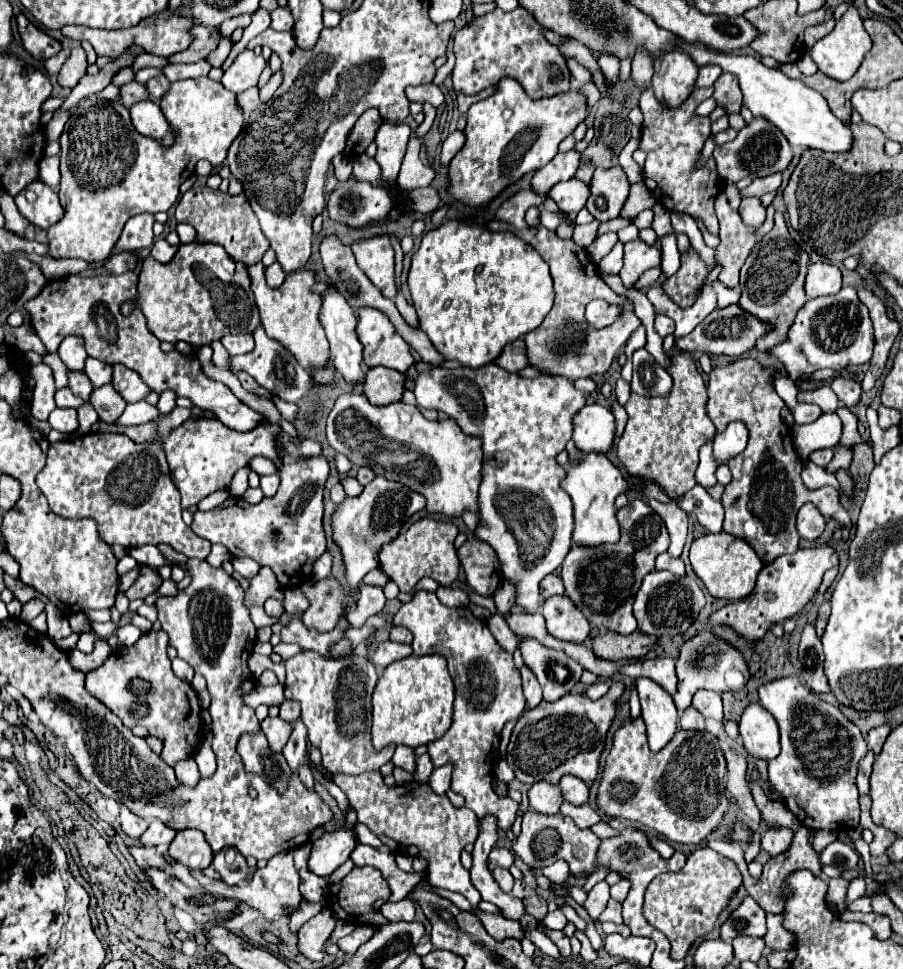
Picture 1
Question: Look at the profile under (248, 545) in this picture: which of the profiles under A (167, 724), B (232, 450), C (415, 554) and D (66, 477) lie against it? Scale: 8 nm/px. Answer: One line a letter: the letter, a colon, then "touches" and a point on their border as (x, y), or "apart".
A: apart
B: touches (289, 457)
C: apart
D: touches (199, 535)

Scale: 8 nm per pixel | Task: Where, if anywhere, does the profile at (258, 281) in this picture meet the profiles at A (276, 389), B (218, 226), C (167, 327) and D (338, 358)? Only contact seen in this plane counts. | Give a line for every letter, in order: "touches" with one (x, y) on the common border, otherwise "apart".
A: touches (285, 349)
B: touches (254, 265)
C: touches (253, 295)
D: touches (324, 330)

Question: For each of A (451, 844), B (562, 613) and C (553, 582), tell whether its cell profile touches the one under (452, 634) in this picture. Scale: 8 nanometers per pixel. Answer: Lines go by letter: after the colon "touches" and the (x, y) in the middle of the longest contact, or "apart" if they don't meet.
A: touches (472, 811)
B: apart
C: apart

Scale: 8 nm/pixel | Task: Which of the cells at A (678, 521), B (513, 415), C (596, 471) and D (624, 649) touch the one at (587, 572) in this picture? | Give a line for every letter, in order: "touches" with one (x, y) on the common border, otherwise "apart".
A: touches (663, 522)
B: touches (565, 555)
C: touches (605, 543)
D: touches (618, 632)

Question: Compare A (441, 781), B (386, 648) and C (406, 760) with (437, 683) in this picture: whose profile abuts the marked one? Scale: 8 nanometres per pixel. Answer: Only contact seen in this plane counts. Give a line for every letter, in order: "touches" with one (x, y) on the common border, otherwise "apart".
A: apart
B: touches (396, 660)
C: touches (404, 745)

